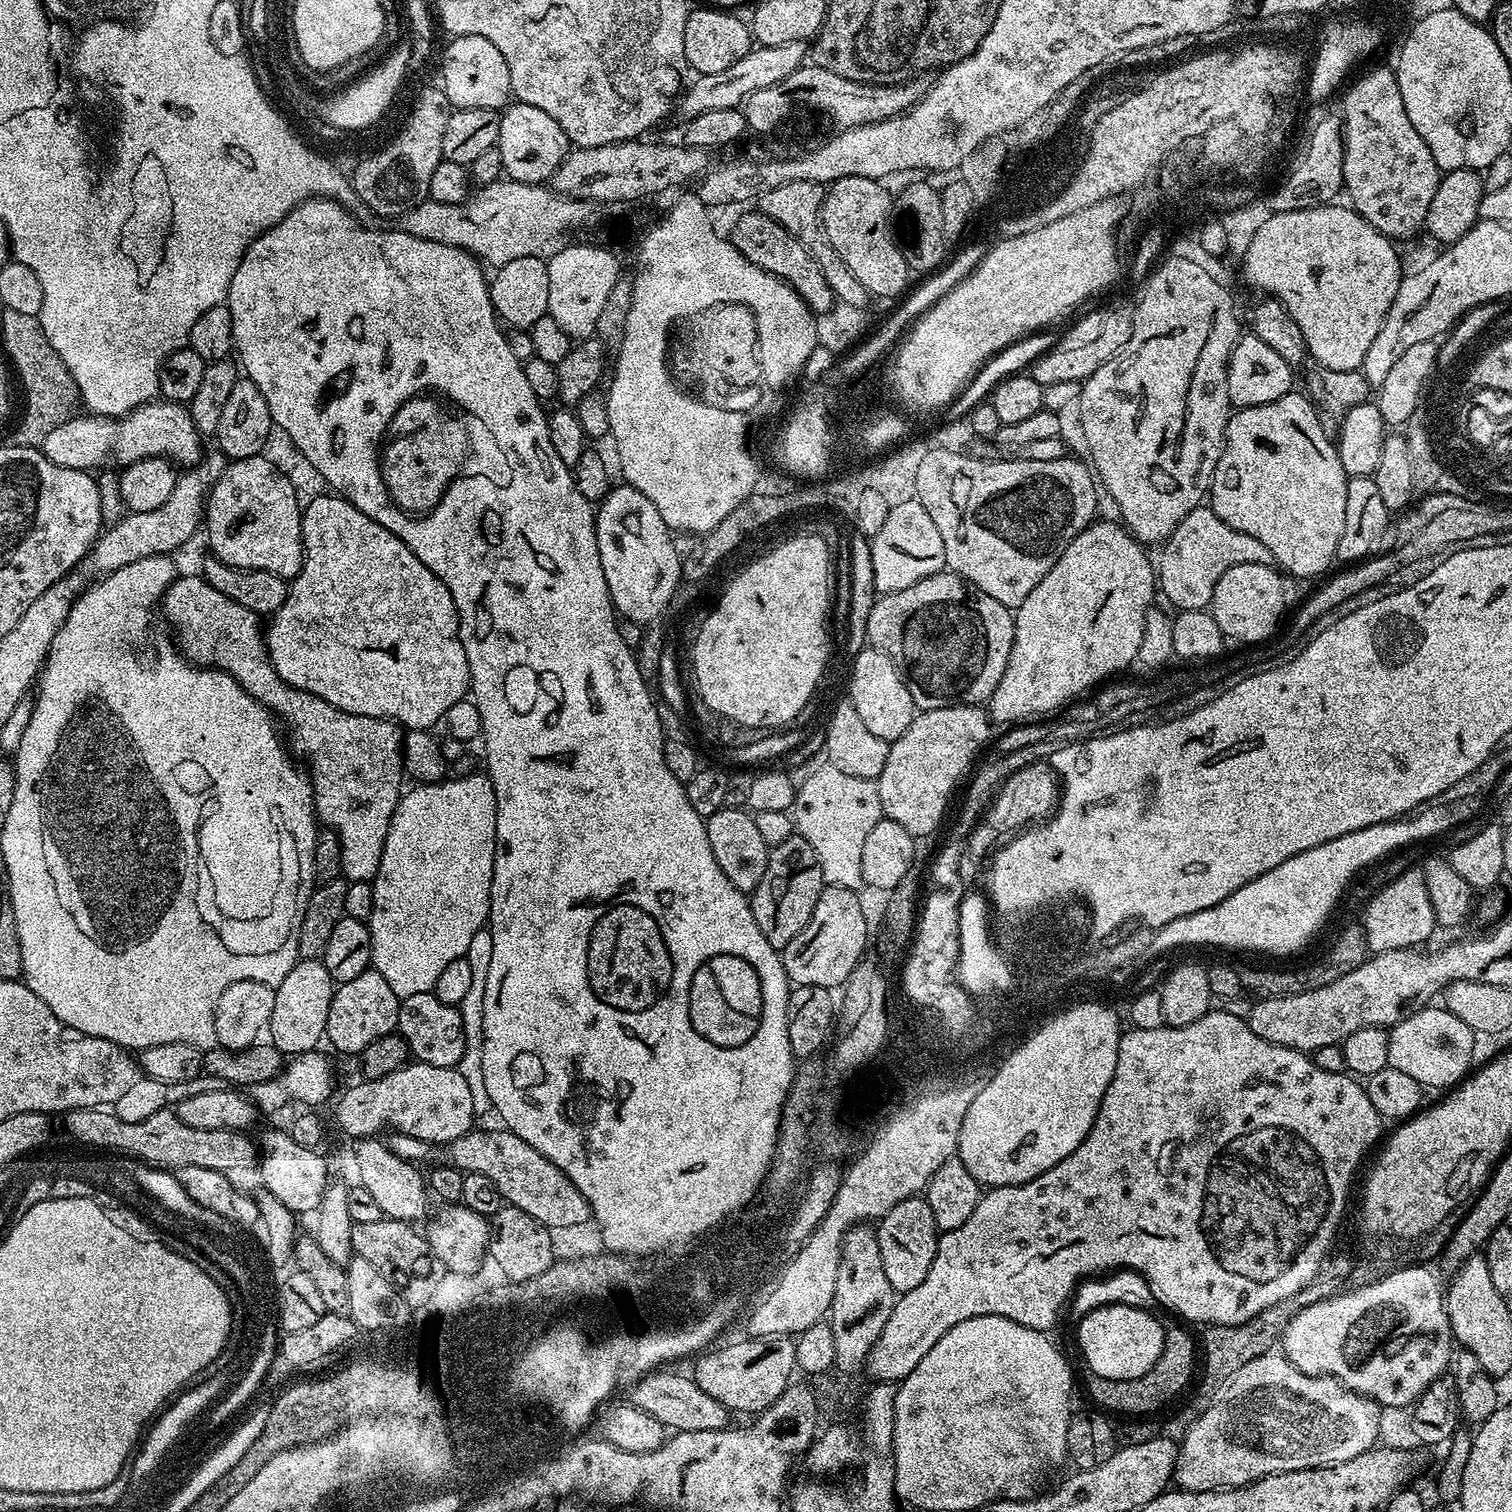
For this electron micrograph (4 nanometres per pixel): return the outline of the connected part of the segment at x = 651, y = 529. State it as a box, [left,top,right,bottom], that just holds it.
[595,482,679,626]

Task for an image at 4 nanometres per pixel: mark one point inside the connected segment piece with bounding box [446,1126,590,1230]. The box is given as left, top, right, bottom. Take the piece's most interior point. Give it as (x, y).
(527, 1180)

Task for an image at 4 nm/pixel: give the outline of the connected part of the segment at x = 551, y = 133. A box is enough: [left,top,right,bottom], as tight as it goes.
[496,102,570,184]

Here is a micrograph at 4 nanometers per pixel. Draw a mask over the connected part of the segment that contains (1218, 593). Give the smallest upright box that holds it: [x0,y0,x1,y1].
[1210,564,1285,644]

